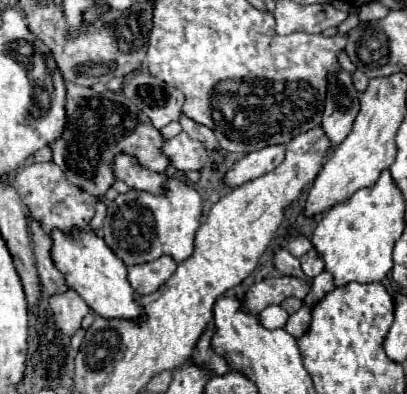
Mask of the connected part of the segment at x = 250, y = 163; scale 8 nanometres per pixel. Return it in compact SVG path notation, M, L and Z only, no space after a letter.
M268 145L260 151L252 151L244 155L238 163L234 163L234 167L226 173L226 183L232 187L248 183L272 171L276 165L280 165L284 155L286 155L286 145Z

